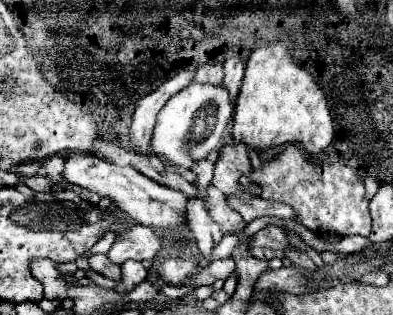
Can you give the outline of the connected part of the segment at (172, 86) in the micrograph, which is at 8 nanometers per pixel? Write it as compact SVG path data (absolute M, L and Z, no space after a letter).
M190 65L182 67L174 77L170 77L168 81L164 81L156 91L144 95L138 105L136 111L132 115L132 125L130 125L130 149L134 153L140 155L148 155L150 153L150 139L152 139L152 129L156 125L156 115L158 111L166 105L166 101L180 89L184 89L192 77L194 77L194 69Z

